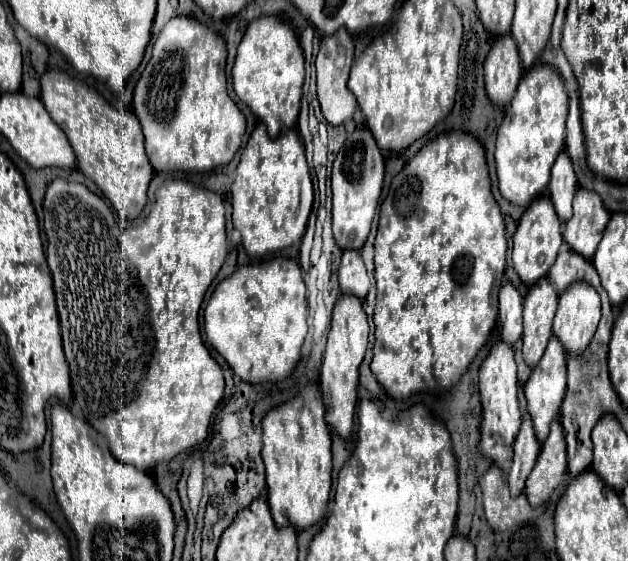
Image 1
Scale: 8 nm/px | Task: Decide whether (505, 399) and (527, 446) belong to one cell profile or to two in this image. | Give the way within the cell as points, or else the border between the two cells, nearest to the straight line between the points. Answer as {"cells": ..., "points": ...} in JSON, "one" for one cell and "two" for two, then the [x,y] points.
{"cells":"two","points":[[507,471],[513,461],[514,440],[521,426],[521,412],[517,399],[519,383]]}

